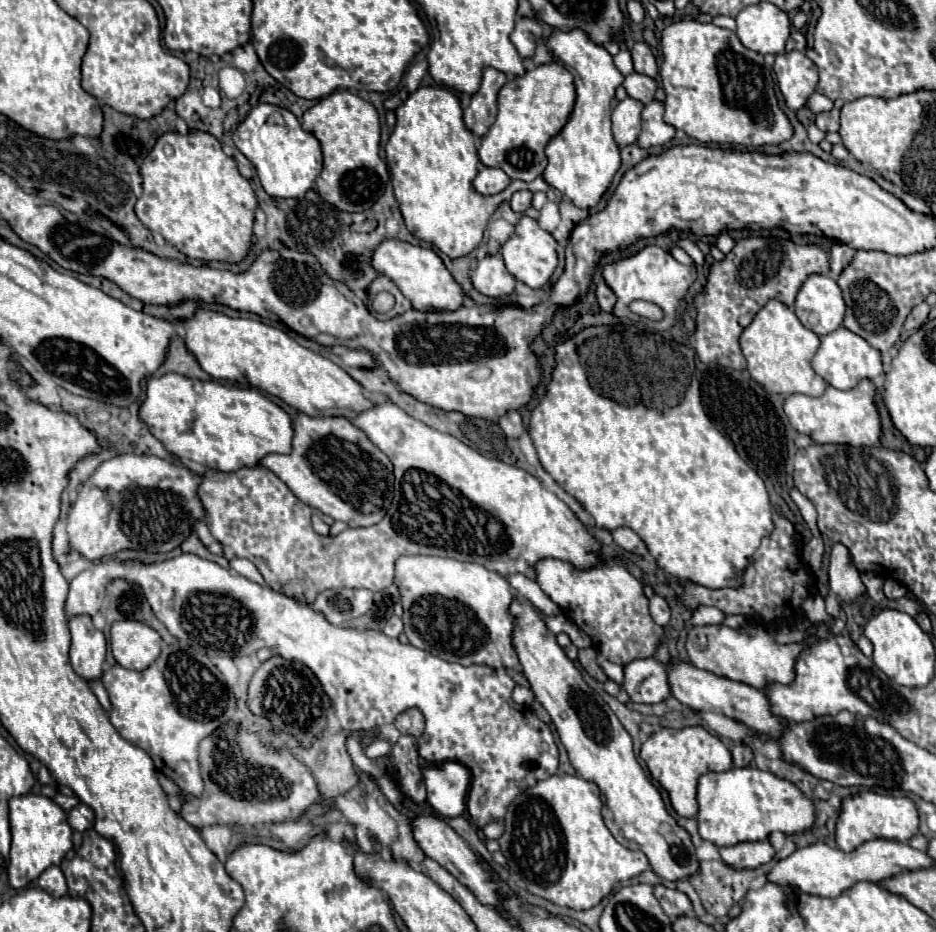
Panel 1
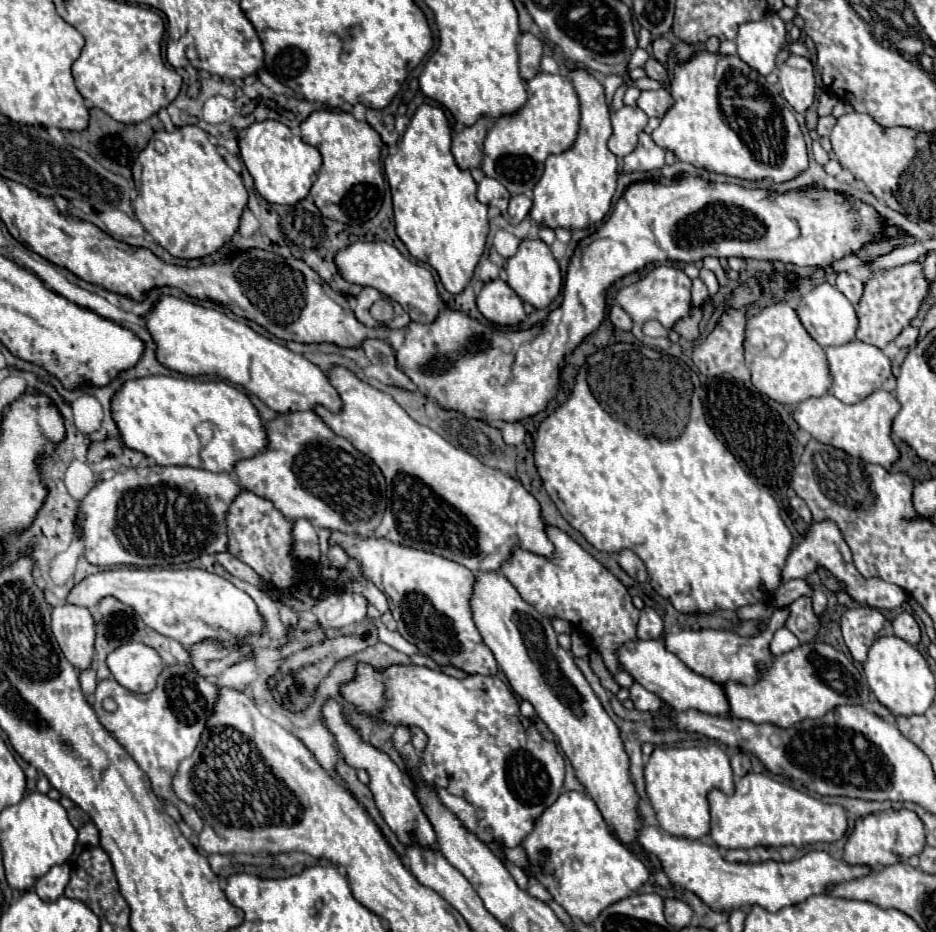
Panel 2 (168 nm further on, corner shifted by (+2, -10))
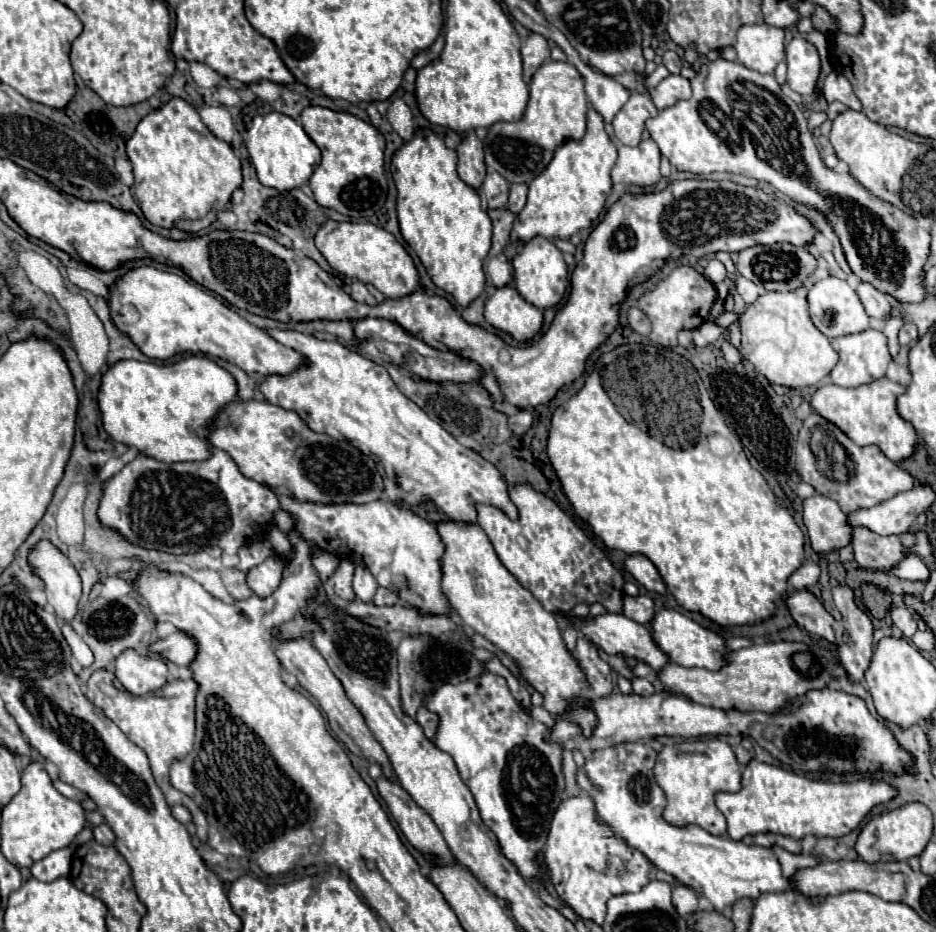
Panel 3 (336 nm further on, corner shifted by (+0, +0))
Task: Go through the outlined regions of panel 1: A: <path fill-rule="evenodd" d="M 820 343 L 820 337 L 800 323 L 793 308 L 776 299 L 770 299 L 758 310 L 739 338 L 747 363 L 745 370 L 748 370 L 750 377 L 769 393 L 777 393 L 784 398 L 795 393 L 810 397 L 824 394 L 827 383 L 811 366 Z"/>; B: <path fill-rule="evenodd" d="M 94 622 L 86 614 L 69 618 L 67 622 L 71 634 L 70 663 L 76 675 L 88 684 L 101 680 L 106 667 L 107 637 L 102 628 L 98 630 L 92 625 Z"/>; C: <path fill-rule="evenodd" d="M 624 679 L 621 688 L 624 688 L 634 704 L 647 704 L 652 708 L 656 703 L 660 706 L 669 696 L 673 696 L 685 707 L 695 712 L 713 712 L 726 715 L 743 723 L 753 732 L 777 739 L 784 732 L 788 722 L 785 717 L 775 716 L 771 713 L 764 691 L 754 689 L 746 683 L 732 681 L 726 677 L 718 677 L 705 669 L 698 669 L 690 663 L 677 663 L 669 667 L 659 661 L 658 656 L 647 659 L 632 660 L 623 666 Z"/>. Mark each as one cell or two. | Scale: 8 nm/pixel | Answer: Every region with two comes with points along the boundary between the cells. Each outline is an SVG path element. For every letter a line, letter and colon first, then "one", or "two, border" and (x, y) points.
A: one
B: one
C: two, border (670, 667), (668, 669), (668, 682), (671, 695)

